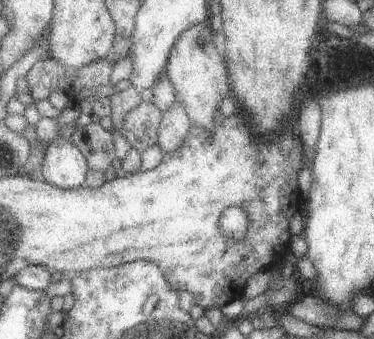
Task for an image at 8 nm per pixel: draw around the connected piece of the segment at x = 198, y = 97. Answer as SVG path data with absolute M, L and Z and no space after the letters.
M208 23L185 29L169 51L163 74L174 89L175 101L183 105L191 126L205 129L208 134L214 129L215 113L219 111L220 103L231 96L222 53L212 43L213 33Z

